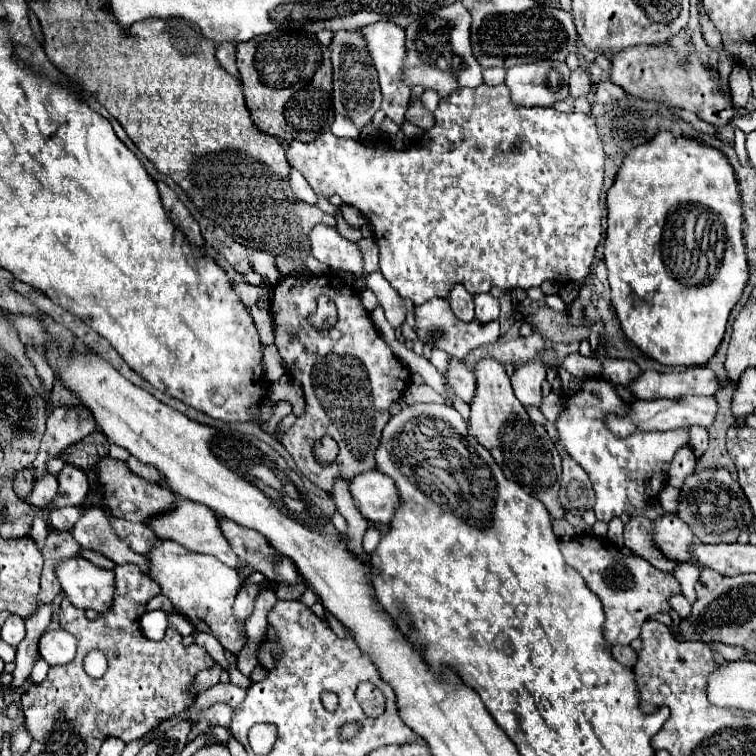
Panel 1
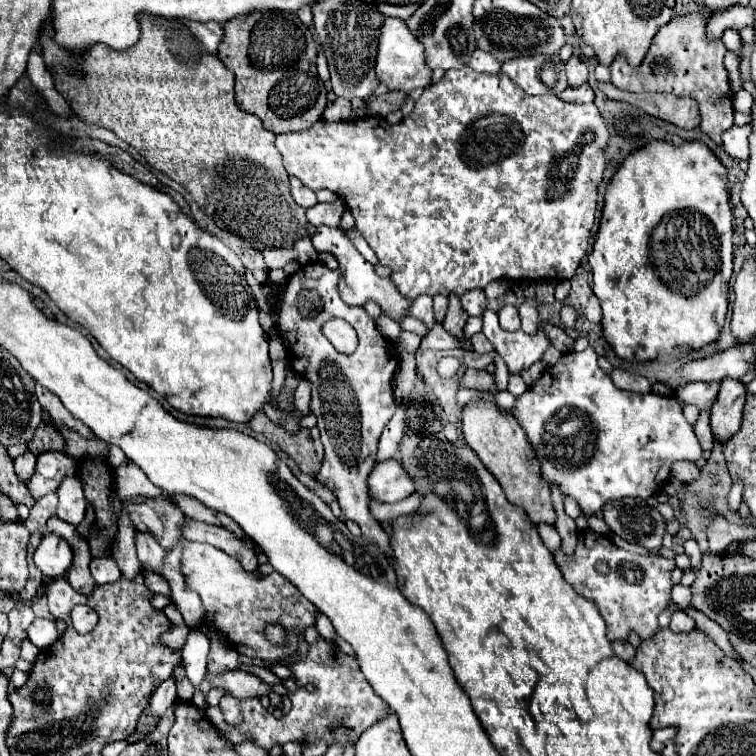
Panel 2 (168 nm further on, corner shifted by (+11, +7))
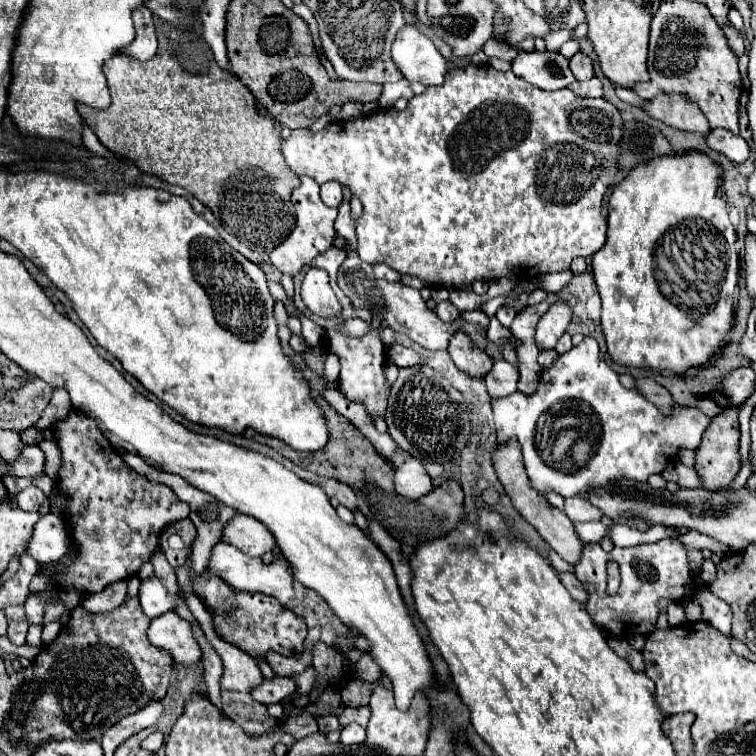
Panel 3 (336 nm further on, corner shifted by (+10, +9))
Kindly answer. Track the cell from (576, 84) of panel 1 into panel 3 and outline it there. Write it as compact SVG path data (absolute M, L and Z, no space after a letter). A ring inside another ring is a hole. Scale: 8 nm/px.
M577 52L569 60L569 64L571 64L571 72L573 72L573 76L577 80L591 80L593 78L593 62L591 62L591 58L587 54Z

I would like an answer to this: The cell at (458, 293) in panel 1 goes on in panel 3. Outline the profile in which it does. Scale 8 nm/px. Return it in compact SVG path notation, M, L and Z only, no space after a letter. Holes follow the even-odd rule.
M457 332L451 338L451 344L449 344L447 352L451 354L451 360L455 362L455 366L461 372L469 374L471 378L481 378L491 370L493 360L485 352L477 350L475 344L465 338L463 332Z

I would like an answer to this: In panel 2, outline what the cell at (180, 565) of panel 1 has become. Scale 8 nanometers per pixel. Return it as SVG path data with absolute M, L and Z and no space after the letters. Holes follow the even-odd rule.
M186 542L180 556L180 572L184 574L188 590L202 598L208 624L224 636L238 654L260 658L264 662L280 662L294 654L298 648L298 634L304 634L306 626L314 626L316 608L310 604L284 576L272 572L262 576L258 572L244 572L240 562L226 556L222 550L210 544ZM280 624L286 630L286 642L274 646L266 640L266 628Z

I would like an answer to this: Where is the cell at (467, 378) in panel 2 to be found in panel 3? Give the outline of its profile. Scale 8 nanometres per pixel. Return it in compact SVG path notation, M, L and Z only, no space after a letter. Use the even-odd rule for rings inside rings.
M495 360L491 372L485 376L487 392L491 398L505 398L517 392L519 382L519 368L507 360Z

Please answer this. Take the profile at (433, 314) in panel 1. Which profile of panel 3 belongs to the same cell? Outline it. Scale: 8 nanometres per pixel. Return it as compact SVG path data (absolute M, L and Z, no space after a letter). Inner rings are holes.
M449 300L439 302L437 308L435 308L435 312L437 312L437 316L439 316L441 320L455 320L455 318L459 318L457 308L453 308L453 304L449 304Z

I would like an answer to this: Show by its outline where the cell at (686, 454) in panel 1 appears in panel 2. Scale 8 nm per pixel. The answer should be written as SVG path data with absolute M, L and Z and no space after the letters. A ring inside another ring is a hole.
M676 462L672 466L672 476L676 476L678 480L684 480L684 482L690 482L694 480L698 474L698 468L694 464L686 464L686 462Z

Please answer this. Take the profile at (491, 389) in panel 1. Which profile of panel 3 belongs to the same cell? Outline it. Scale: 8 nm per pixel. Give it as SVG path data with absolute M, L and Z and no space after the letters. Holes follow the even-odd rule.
M509 440L503 446L497 446L493 452L493 466L497 470L499 480L505 486L507 496L511 498L513 506L519 510L519 514L545 538L545 542L571 566L577 564L577 560L581 560L581 548L585 546L579 538L579 534L575 532L573 522L565 516L565 512L557 510L555 506L551 506L545 498L541 498L541 494L537 490L531 488L525 466L523 466L523 458L521 458L521 446L517 440Z

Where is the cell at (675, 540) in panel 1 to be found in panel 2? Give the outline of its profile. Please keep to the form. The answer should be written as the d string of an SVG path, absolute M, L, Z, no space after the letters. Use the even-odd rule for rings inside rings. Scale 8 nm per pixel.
M689 539L684 543L685 554L690 558L690 562L692 562L692 568L698 568L700 566L700 558L702 558L702 554L700 554L700 550L698 550L698 545L695 540Z

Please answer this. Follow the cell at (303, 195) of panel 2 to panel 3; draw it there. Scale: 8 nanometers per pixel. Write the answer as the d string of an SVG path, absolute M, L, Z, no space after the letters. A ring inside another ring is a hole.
M301 176L301 186L293 192L291 202L295 206L297 226L275 250L271 250L269 258L271 258L271 264L275 268L279 268L283 274L295 276L315 256L323 254L327 248L333 246L333 238L335 238L333 222L337 218L337 208L329 208L327 204L323 204L323 200L319 196L319 184L313 178L309 178L309 176Z

